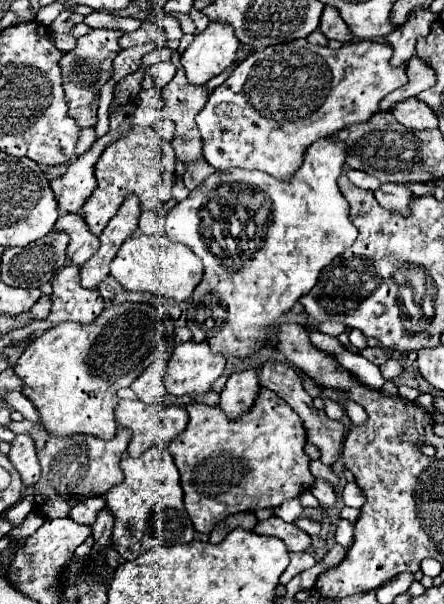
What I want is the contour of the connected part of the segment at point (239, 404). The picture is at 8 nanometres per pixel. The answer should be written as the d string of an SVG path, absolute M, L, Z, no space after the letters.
M256 370L234 372L228 378L228 382L226 382L226 386L220 394L220 404L218 406L230 420L236 420L254 406L260 388L262 386L258 382L258 372Z

